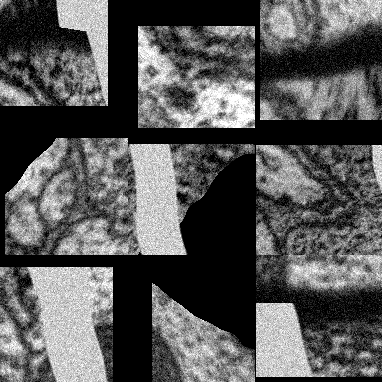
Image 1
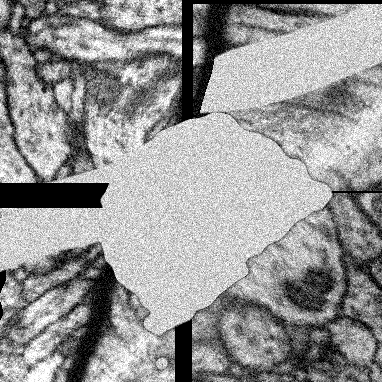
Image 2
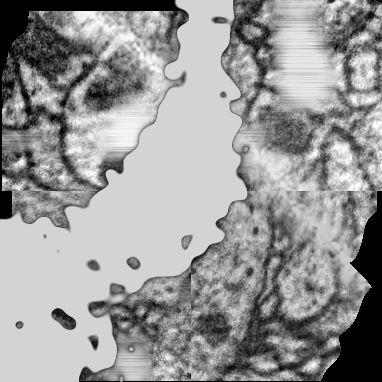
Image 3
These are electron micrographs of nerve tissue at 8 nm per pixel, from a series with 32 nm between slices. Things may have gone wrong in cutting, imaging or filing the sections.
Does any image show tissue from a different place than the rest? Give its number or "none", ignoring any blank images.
1

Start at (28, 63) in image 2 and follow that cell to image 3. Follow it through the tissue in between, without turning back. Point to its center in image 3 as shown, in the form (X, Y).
(306, 282)

